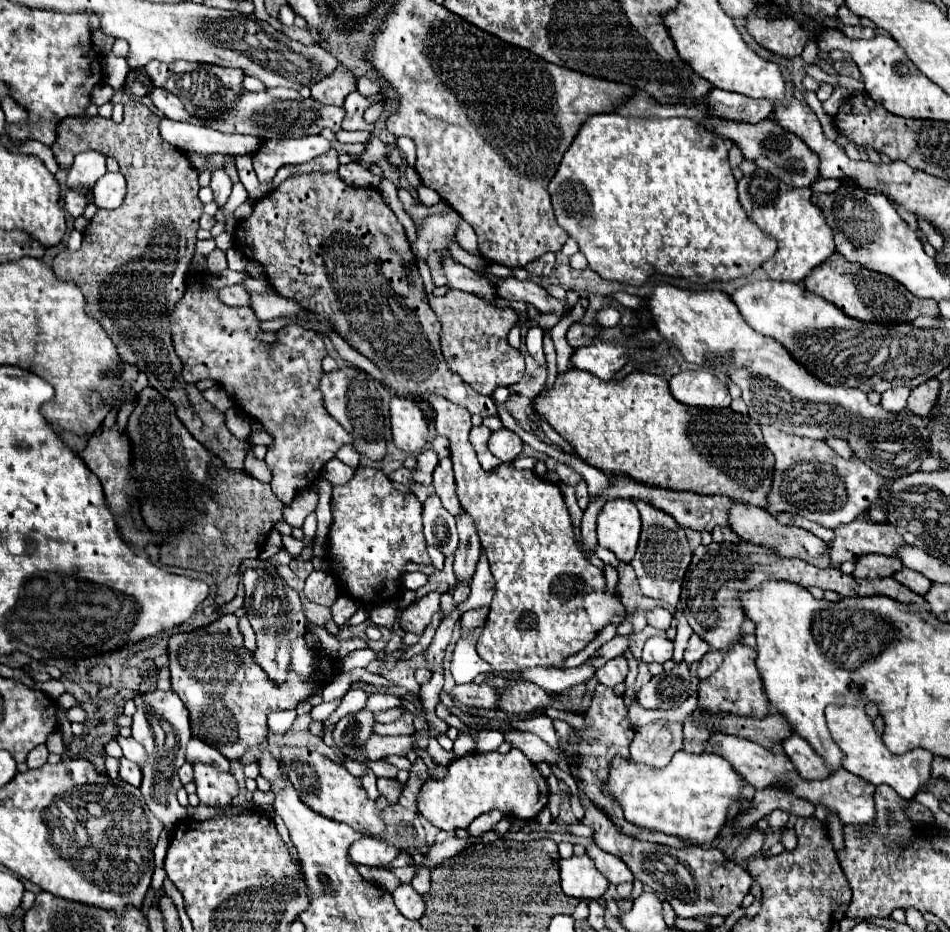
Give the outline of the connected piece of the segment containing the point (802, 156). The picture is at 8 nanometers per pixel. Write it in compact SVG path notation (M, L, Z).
M704 119L700 123L706 129L732 139L742 149L744 159L754 161L760 169L772 173L780 181L786 181L788 185L810 187L810 183L818 181L818 177L820 177L818 155L814 151L810 151L810 147L802 139L798 139L794 133L786 131L784 127L780 127L774 121L760 121L754 125L748 125L748 123L726 123L726 121L718 121L718 119Z

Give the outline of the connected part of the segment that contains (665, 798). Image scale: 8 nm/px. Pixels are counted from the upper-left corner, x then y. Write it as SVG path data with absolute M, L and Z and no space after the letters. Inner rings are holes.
M676 751L672 761L662 769L652 769L630 759L616 757L610 763L602 791L612 801L618 801L626 821L644 829L688 839L694 845L706 845L718 837L720 829L728 821L728 807L734 799L742 799L740 789L744 785L746 783L724 757Z

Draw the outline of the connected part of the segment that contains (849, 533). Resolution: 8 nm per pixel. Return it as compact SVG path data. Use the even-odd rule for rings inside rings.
M854 519L848 525L836 529L834 545L830 545L832 565L838 567L844 561L858 561L864 555L880 553L894 557L898 547L906 545L902 535L890 523L872 523L866 519Z

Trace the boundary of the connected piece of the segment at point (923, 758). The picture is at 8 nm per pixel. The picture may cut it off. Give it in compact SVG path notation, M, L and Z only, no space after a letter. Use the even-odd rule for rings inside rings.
M828 705L826 721L828 721L828 729L830 729L834 743L844 753L842 769L846 769L858 777L864 777L866 781L870 781L874 785L886 783L904 799L912 799L924 787L924 783L930 781L930 765L932 765L934 755L926 749L914 749L904 755L890 753L886 749L886 745L882 743L882 739L876 735L872 721L866 717L862 707Z

